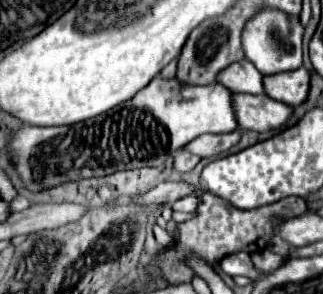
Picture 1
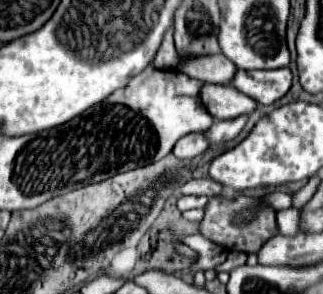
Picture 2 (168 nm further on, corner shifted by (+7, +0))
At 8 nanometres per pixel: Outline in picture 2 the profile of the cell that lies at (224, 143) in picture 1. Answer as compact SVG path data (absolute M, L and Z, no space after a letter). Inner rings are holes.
M247 114L245 116L237 116L235 120L217 120L213 124L213 128L207 130L207 136L211 142L227 142L231 138L235 138L243 126L247 122Z

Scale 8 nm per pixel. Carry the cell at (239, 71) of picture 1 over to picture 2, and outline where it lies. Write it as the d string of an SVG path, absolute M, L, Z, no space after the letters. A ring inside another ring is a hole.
M217 54L217 56L195 56L189 60L181 60L177 70L201 82L227 84L233 78L237 68L229 58L225 58L223 54Z

